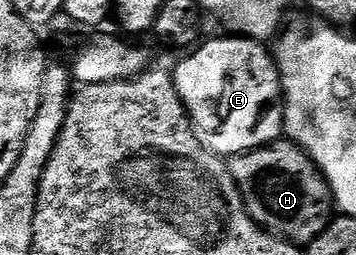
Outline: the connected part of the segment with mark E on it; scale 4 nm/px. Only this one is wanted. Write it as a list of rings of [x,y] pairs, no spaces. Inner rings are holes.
[[[223,36],[197,44],[187,54],[189,57],[174,69],[174,80],[202,144],[216,156],[231,159],[281,140],[284,82],[277,58],[268,54],[267,44],[251,37]]]

